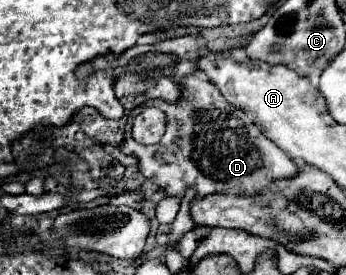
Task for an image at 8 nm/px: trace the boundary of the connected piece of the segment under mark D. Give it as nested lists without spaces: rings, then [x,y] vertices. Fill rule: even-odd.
[[[187,75],[179,81],[179,87],[181,99],[173,105],[163,99],[153,99],[155,107],[167,111],[165,137],[157,145],[141,145],[131,137],[131,123],[127,123],[125,141],[119,147],[125,155],[135,157],[139,171],[149,181],[163,187],[167,195],[183,197],[189,185],[197,189],[197,197],[209,193],[253,195],[277,179],[297,175],[297,165],[255,125],[237,129],[221,127],[221,115],[229,115],[231,107],[209,79],[203,75]]]

